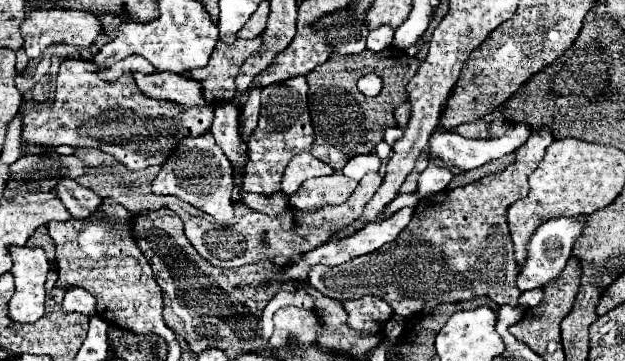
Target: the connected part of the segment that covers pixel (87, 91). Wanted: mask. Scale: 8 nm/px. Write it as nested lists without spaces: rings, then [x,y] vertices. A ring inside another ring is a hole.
[[[63,60],[59,66],[59,74],[53,78],[57,82],[57,92],[53,102],[43,104],[23,104],[23,142],[43,144],[43,146],[91,146],[99,148],[117,160],[121,160],[129,170],[143,170],[153,164],[163,164],[167,156],[175,150],[175,144],[183,140],[183,136],[199,136],[199,132],[207,132],[213,120],[213,108],[179,108],[179,104],[167,104],[167,100],[155,100],[145,96],[131,74],[121,76],[117,84],[107,84],[99,80],[97,72],[85,60]]]

